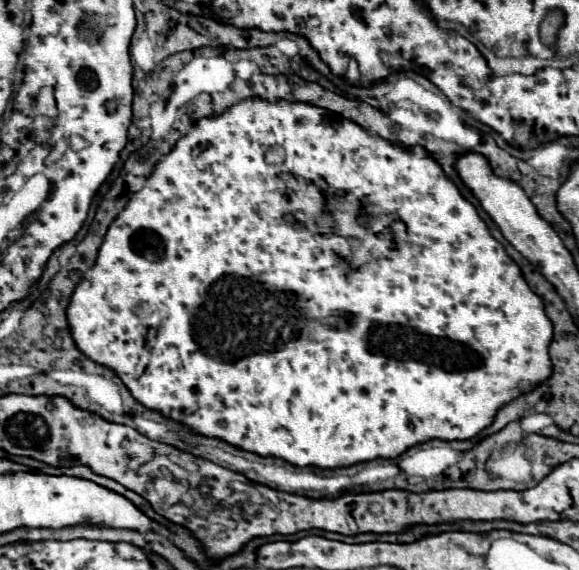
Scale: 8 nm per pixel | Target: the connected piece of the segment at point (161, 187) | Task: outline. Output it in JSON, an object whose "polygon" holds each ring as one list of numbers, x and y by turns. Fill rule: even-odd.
{"polygon":[[256,98,250,102,234,104,220,116,202,118,198,124,194,124,192,132,186,138,176,142,174,150,168,156,164,156,162,162,156,164,144,188,130,198,128,206,112,222,100,246,94,268,90,268,84,274,82,282,72,294,68,306,68,322,76,346,90,360,112,368,128,386,132,396,138,402,142,402,146,408,160,410,166,418,186,424,196,434,226,440,232,446,238,446,248,452,256,452,260,456,282,458,300,468,302,466,340,468,374,458,396,458,402,452,406,452,410,446,416,446,432,438,468,440,492,424,492,418,496,416,496,410,500,406,528,392,530,390,528,384,536,388,552,374,552,362,548,356,548,344,552,340,552,322,544,314,542,300,526,286,520,268,506,256,502,244,490,236,476,208,462,198,460,190,444,176,442,168,426,154,426,150,420,146,412,150,398,148,382,138,370,138,366,130,362,130,358,124,336,118,328,110,302,102,290,104,284,100,266,102],[272,144,278,144,286,150,286,160,280,165,266,164,264,160],[302,182,314,184,328,198,336,196,342,200,352,200,364,192,364,198,360,196,364,204,356,216,356,222,362,226,358,237,340,236,332,232,316,234,308,230,302,222,298,222,292,216,292,212,284,212,292,201,290,198,300,192],[358,250,368,250,370,253,365,252,363,258,357,258,355,261,367,261,368,264,362,264,354,270,348,270,348,264,345,262,320,270,314,268,314,265,323,265,323,260,331,255,345,259,348,254,354,254],[260,286,296,292,296,309,301,315,300,331,299,335,288,344,284,342,278,344,280,330,276,330,276,310,272,302,268,304,270,298,260,298,260,294,264,294]]}

